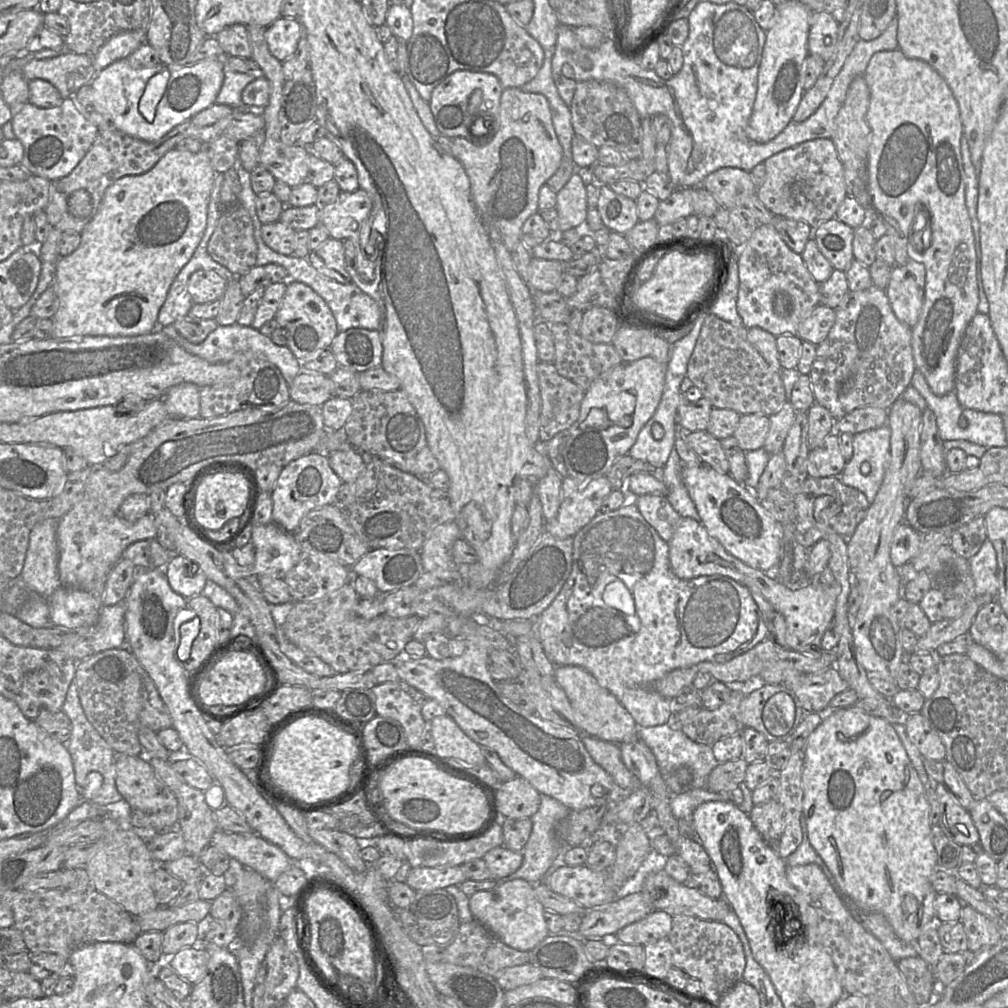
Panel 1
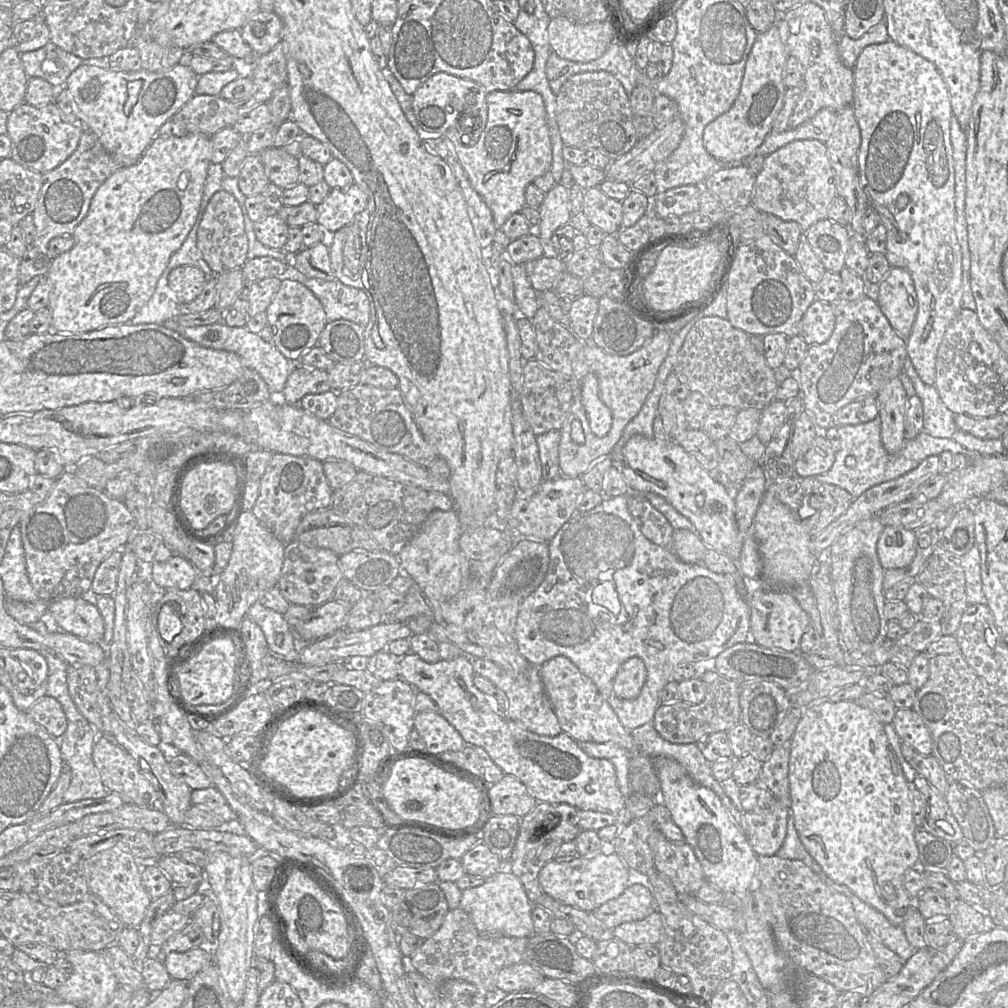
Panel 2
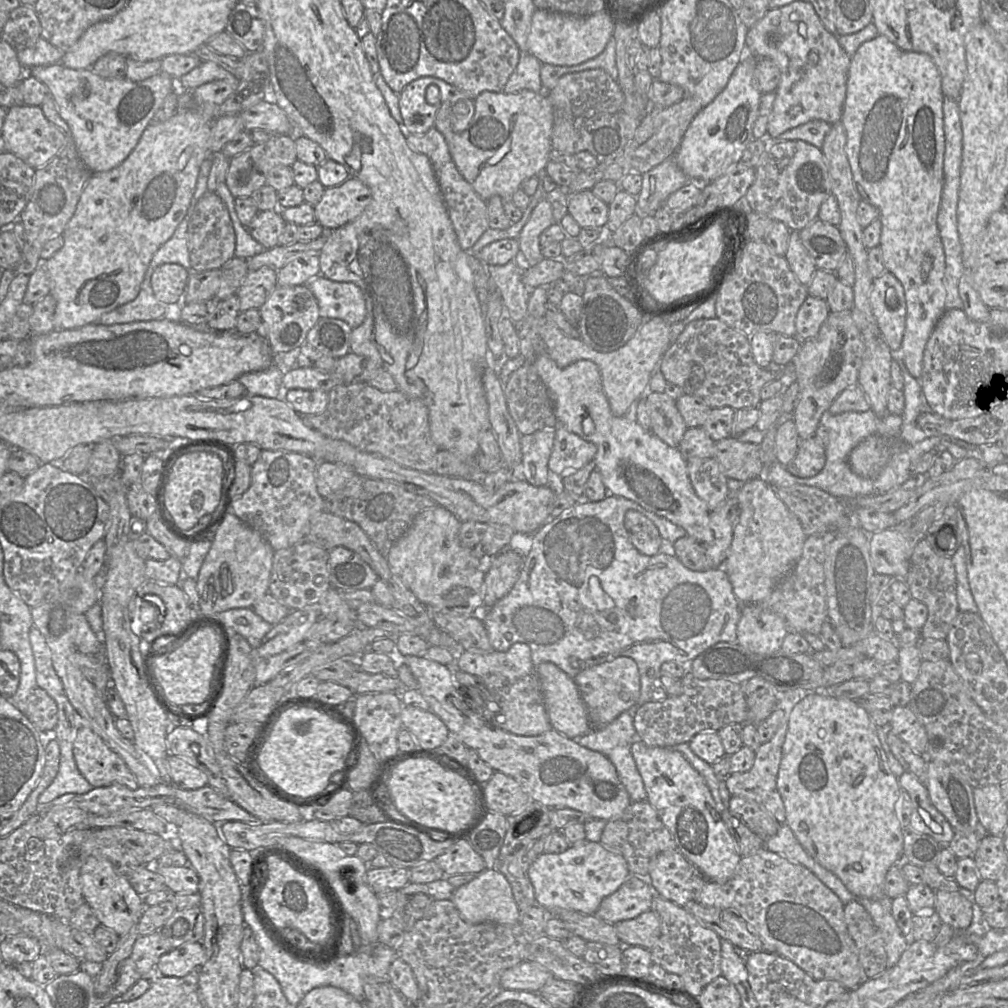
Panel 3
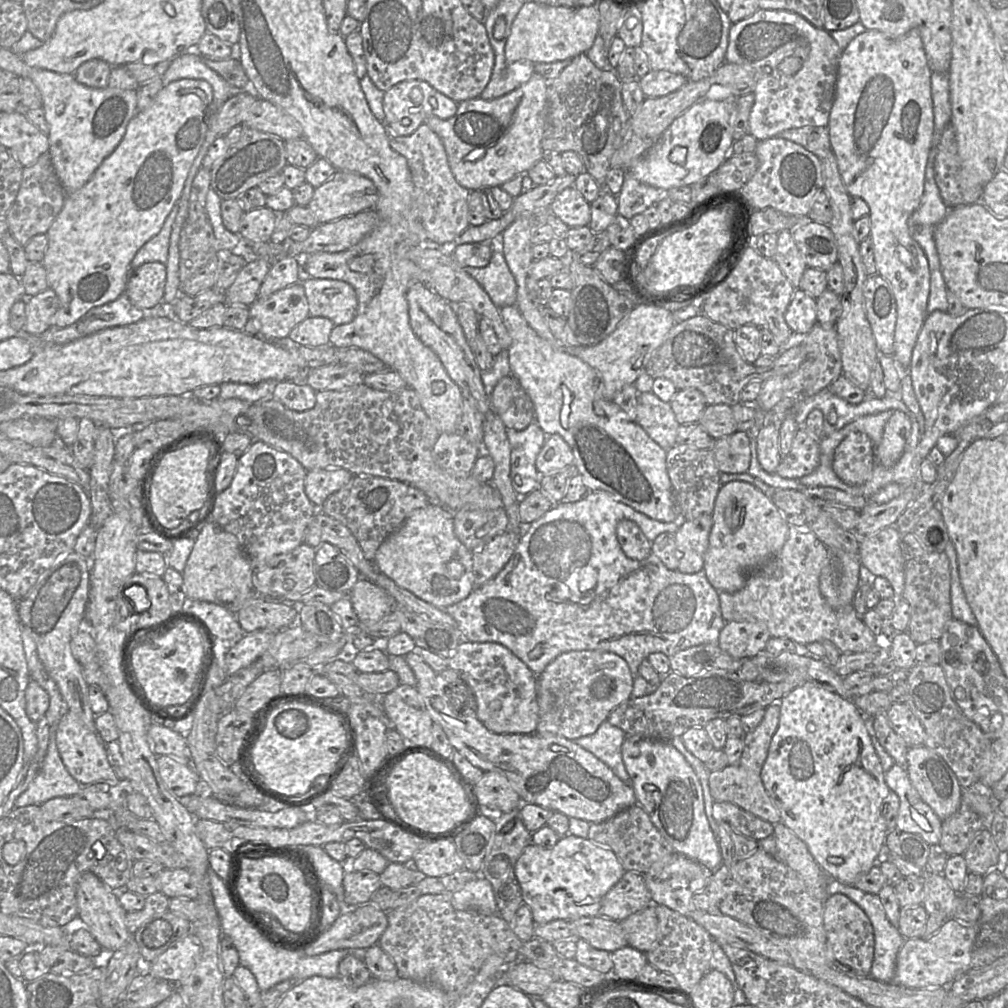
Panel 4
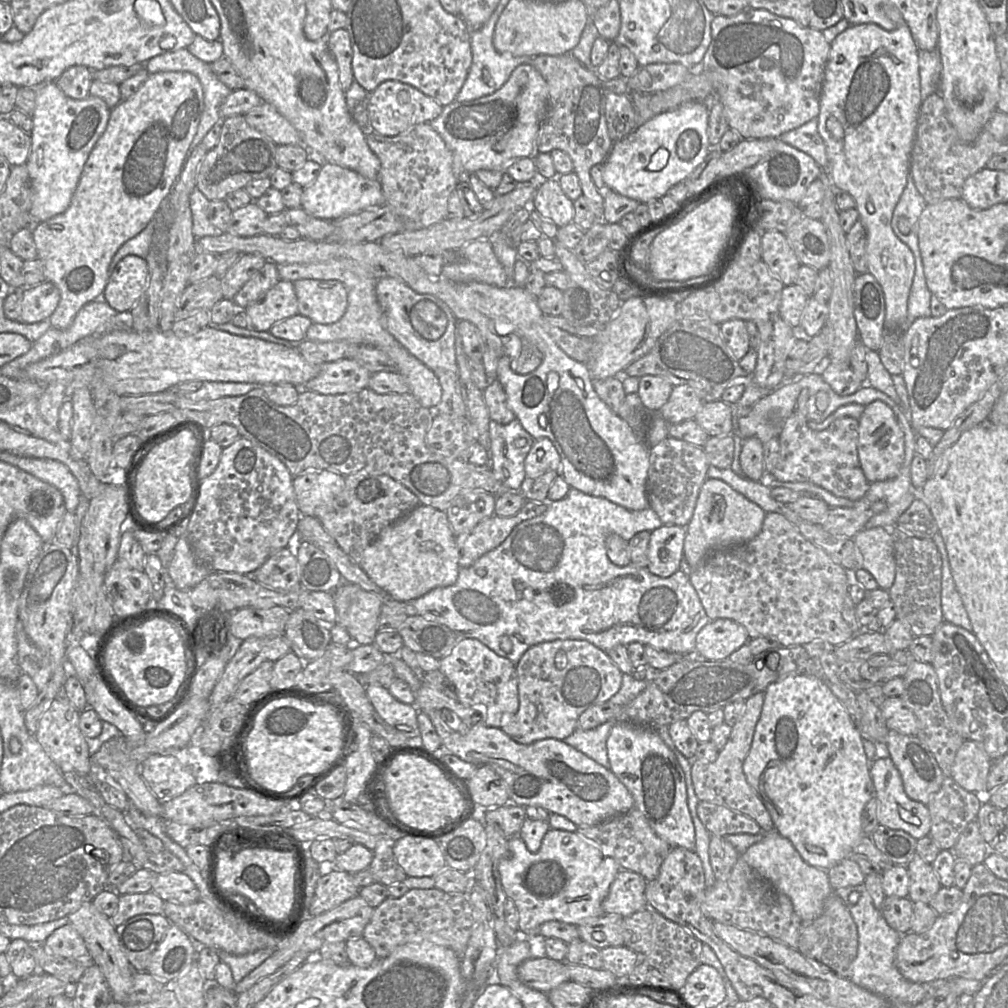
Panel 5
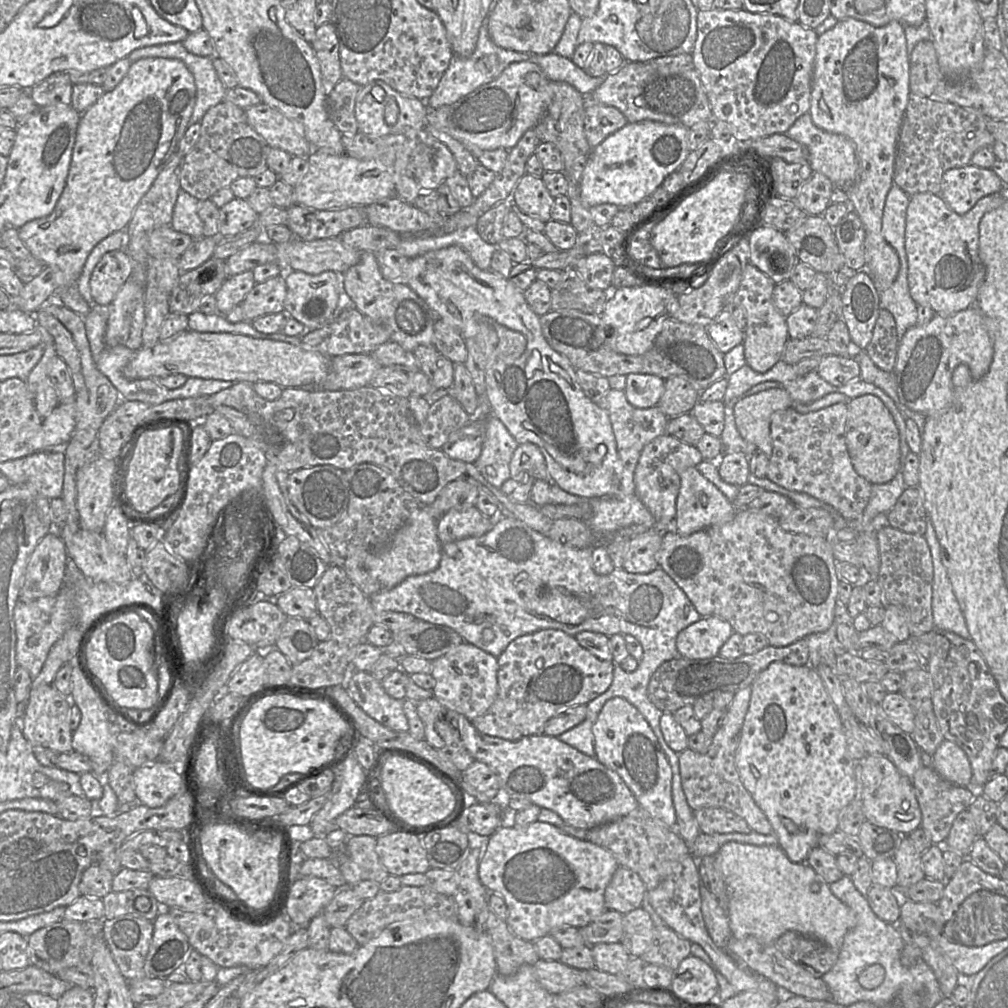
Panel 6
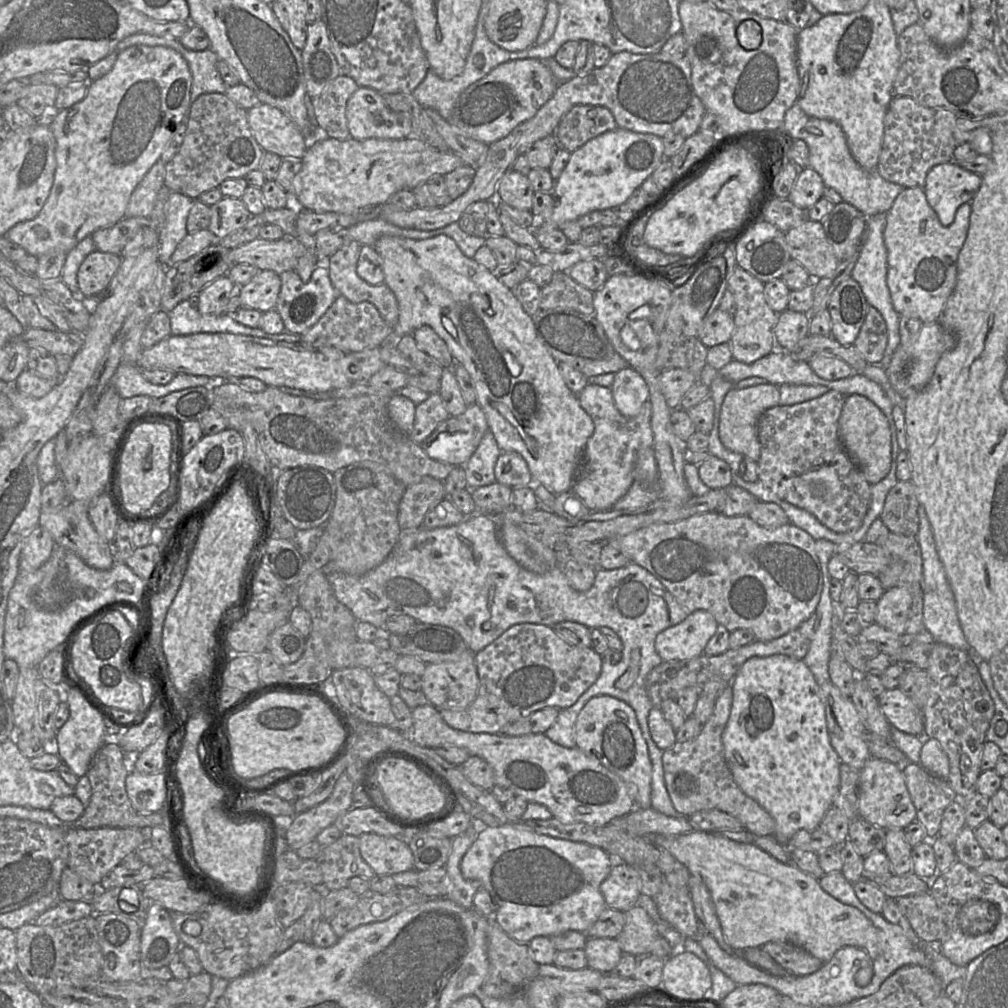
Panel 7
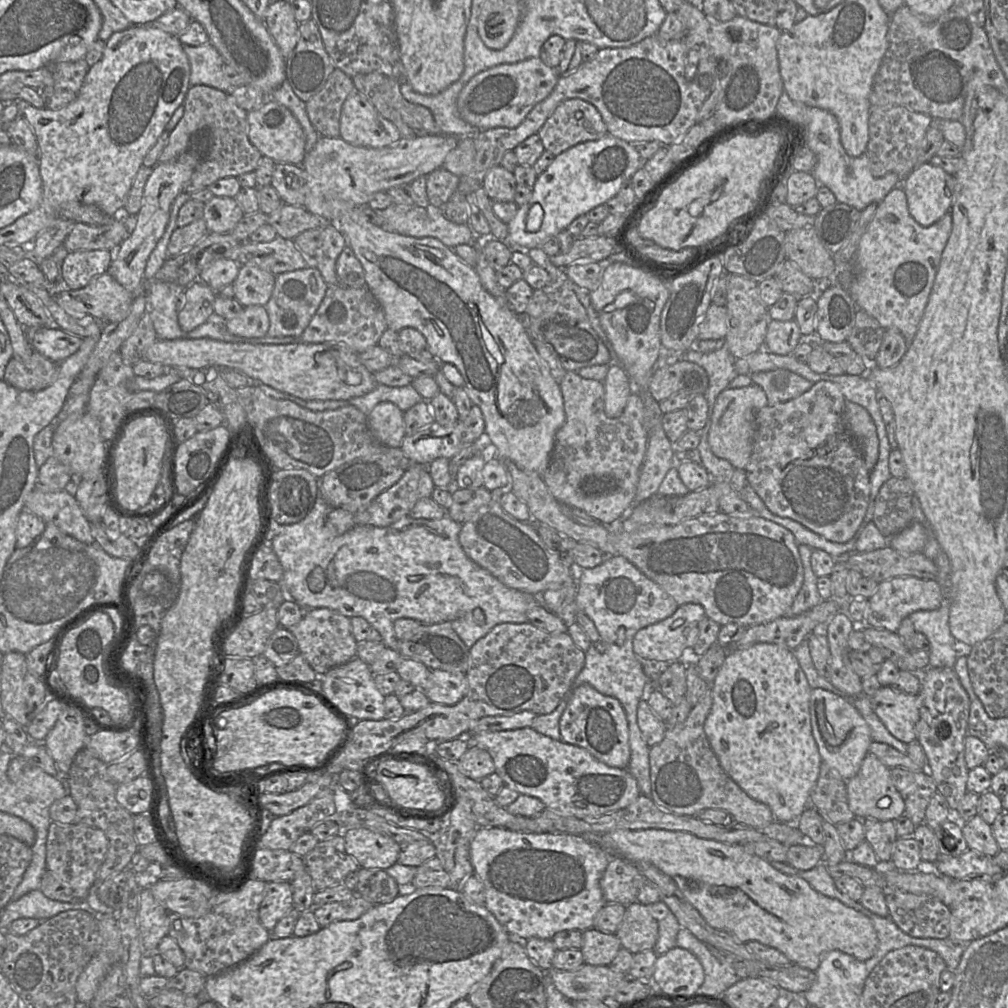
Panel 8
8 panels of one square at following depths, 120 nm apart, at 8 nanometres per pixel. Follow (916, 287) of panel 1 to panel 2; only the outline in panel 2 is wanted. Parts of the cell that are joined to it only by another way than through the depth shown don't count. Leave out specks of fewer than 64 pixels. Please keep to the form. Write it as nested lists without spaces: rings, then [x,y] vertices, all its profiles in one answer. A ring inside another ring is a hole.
[[[892,267],[873,288],[873,296],[890,325],[907,340],[918,310],[913,279],[905,268]]]

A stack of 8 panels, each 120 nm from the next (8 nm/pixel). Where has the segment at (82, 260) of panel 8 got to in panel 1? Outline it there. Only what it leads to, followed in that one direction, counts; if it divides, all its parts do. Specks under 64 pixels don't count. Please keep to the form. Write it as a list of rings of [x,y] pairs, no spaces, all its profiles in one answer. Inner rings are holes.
[[[197,270],[189,277],[187,290],[194,304],[204,304],[220,300],[227,282],[213,270]]]

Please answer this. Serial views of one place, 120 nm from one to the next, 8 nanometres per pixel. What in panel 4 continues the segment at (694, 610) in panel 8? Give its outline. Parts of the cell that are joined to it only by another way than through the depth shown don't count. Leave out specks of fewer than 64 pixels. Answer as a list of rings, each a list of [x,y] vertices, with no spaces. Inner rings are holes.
[[[748,621],[726,622],[719,634],[718,646],[737,659],[748,659],[765,650],[772,636],[767,629]]]

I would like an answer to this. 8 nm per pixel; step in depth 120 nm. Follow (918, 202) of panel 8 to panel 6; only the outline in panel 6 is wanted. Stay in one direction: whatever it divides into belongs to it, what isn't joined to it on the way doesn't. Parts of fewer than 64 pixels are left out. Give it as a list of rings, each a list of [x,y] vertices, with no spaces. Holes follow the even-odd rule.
[[[968,164],[943,174],[940,196],[955,213],[963,215],[978,200],[999,193],[1004,187],[1003,181],[990,168]]]

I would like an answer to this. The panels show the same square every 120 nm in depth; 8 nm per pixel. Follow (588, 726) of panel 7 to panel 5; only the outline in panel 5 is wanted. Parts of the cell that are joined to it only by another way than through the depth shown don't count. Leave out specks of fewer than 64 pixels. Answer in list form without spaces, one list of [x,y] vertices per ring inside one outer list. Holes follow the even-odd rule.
[[[627,722],[613,723],[607,739],[610,770],[626,786],[654,832],[672,847],[694,851],[695,827],[688,807],[687,785],[675,754],[656,730]]]

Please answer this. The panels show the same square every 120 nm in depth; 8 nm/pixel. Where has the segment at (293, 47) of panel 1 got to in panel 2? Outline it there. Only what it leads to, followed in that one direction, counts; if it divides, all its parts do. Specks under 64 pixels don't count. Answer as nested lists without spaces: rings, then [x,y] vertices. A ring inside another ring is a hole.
[[[257,11],[249,15],[240,29],[253,54],[270,52],[281,42],[282,22],[274,12]]]

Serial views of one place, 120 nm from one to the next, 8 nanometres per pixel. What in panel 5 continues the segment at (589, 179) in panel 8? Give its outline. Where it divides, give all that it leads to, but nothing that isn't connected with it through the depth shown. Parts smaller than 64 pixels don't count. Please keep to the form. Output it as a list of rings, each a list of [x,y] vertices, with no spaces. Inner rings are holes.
[[[691,102],[651,118],[613,144],[608,157],[602,164],[603,182],[612,191],[639,203],[660,199],[672,186],[685,180],[710,152],[708,117],[709,110],[703,102]]]

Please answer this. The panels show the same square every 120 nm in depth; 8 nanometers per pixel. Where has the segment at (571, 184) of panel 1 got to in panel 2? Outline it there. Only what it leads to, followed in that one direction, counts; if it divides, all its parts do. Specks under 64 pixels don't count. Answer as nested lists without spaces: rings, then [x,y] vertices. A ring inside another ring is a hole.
[[[556,184],[546,193],[539,212],[540,222],[537,226],[531,226],[529,234],[541,239],[545,255],[554,255],[550,238],[559,227],[569,223],[572,217],[569,190],[562,184]]]

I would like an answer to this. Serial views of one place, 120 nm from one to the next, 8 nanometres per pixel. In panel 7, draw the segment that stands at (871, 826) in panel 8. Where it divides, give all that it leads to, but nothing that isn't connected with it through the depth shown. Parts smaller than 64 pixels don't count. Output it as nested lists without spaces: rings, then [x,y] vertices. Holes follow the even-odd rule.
[[[902,829],[886,830],[883,852],[890,861],[892,874],[902,876],[912,873],[912,846],[907,841]]]

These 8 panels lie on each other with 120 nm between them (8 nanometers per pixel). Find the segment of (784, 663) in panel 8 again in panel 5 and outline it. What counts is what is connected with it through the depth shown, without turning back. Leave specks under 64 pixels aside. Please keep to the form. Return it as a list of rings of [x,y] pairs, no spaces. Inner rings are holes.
[[[806,673],[791,675],[771,683],[764,693],[764,703],[755,727],[753,741],[743,763],[743,771],[749,784],[769,811],[774,829],[794,845],[803,860],[811,866],[829,870],[842,860],[851,857],[853,848],[865,835],[862,830],[862,812],[866,803],[874,796],[869,772],[869,762],[864,750],[863,736],[853,723],[849,713],[840,700],[832,693],[826,682]]]

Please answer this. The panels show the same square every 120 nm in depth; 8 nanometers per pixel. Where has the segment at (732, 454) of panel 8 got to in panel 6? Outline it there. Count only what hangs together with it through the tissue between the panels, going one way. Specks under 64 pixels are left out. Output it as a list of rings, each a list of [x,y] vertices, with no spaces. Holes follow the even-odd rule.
[[[770,388],[739,397],[733,407],[737,430],[745,441],[769,457],[772,453],[771,416],[791,405],[788,392],[782,388]]]

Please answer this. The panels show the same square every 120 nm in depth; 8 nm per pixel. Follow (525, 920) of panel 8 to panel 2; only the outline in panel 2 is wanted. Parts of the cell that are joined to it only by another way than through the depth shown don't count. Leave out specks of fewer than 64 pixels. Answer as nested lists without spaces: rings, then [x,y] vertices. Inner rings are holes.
[[[605,849],[593,857],[577,856],[571,860],[552,859],[540,870],[538,879],[543,892],[555,900],[593,912],[617,898],[628,887],[628,867],[615,852]]]

